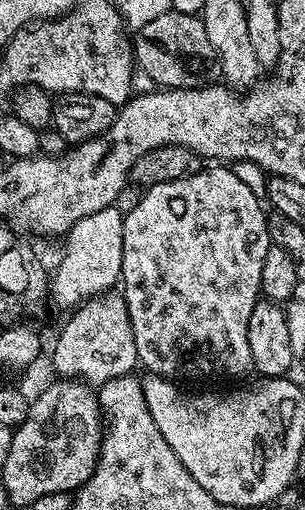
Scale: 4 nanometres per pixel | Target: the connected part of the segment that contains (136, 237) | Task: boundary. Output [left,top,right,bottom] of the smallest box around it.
[120,166,271,380]

